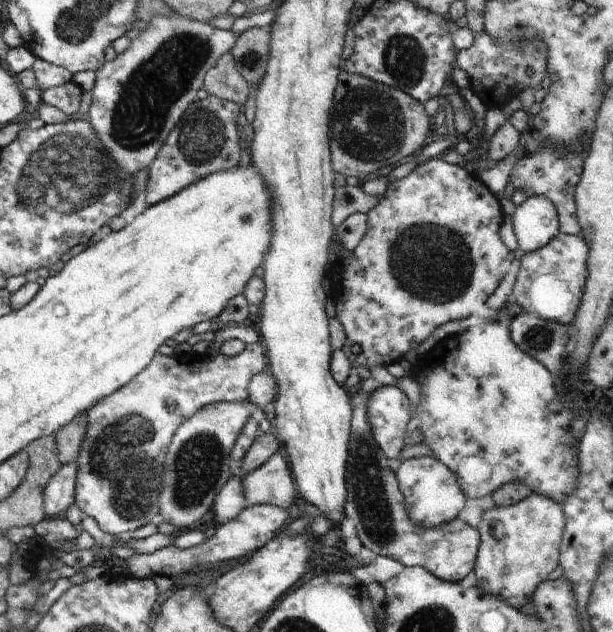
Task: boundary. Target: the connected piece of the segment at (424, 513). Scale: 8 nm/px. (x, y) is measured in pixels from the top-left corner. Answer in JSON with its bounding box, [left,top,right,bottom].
[395,456,468,527]

